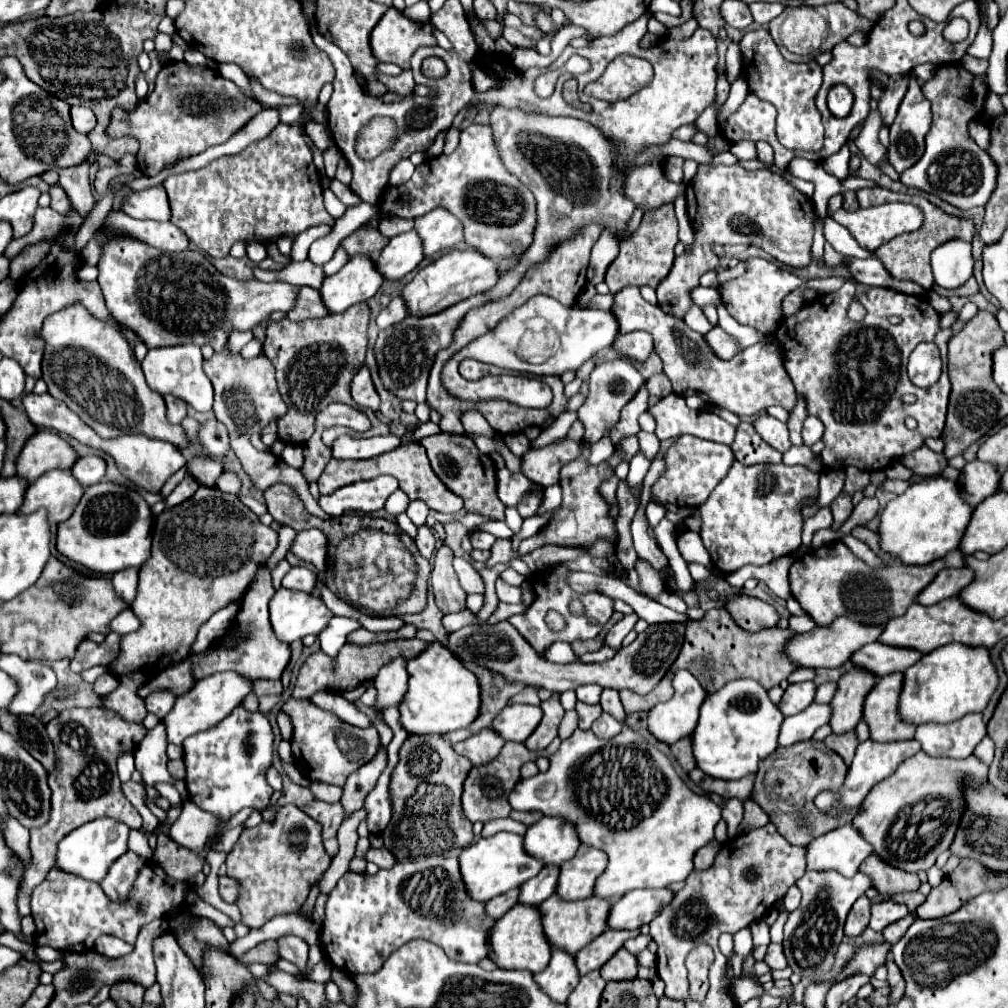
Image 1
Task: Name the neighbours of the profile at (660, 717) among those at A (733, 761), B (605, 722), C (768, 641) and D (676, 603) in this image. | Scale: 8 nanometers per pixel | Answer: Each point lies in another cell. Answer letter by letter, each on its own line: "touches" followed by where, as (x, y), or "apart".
A: touches (699, 714)
B: apart
C: touches (673, 686)
D: apart

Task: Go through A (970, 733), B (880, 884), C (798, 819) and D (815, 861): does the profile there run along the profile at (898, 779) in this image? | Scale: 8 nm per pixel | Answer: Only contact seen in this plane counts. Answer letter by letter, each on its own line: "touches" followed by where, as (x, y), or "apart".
A: touches (945, 757)
B: touches (892, 864)
C: touches (856, 815)
D: touches (863, 836)

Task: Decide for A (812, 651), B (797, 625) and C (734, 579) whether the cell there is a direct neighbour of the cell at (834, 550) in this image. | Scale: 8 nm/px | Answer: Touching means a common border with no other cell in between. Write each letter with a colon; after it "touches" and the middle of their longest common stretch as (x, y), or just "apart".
A: touches (851, 619)
B: touches (811, 617)
C: touches (788, 575)

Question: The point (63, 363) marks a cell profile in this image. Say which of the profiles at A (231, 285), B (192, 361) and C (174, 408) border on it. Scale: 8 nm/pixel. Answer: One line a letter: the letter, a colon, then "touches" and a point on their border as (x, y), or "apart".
A: touches (115, 324)
B: touches (146, 382)
C: touches (166, 413)

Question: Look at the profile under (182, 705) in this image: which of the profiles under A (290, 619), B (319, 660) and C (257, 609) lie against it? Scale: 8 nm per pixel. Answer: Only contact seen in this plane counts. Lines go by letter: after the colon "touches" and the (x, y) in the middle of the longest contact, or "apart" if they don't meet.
A: apart
B: apart
C: touches (227, 670)

